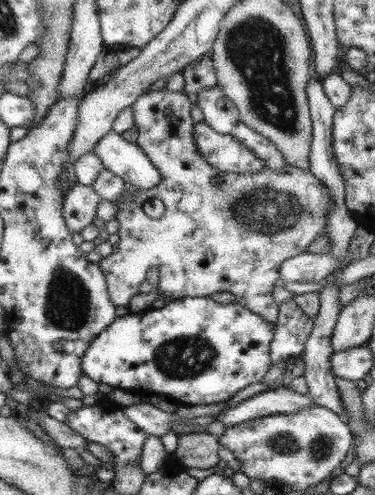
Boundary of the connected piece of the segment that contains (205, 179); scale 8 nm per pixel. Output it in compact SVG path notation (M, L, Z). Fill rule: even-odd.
M163 88L160 90L152 91L149 89L145 91L141 96L138 96L130 107L132 109L132 118L134 122L133 128L138 132L135 143L145 153L145 156L149 158L151 164L153 164L153 166L160 172L161 180L157 186L154 186L149 190L134 190L133 188L124 185L123 193L117 197L115 202L112 202L117 206L117 212L115 213L114 218L117 219L117 222L119 223L117 233L119 241L115 244L115 248L113 252L109 254L109 257L101 258L96 264L104 274L109 298L116 307L128 306L129 299L138 292L139 284L144 280L145 270L153 268L154 266L158 270L158 281L155 292L159 294L159 296L167 296L167 298L173 298L173 300L175 300L185 297L209 297L211 294L215 294L215 292L229 292L229 294L233 294L235 298L234 302L244 306L253 314L260 316L265 322L274 324L278 317L278 304L273 301L271 290L273 290L275 282L277 282L277 278L279 278L279 265L284 260L305 252L307 246L309 246L317 236L320 236L322 230L325 230L328 212L330 212L330 208L332 208L332 198L330 197L328 190L322 185L322 182L317 180L317 177L313 176L313 173L309 169L300 169L296 166L288 165L287 163L278 169L268 169L267 167L263 167L257 172L244 172L241 174L226 172L221 174L223 182L219 185L214 185L212 181L213 177L220 173L206 160L202 159L196 144L194 143L194 123L189 114L191 104L193 104L192 97L183 94L181 91L172 92L166 91L165 88ZM130 190L133 190L133 193L131 193L133 201L126 201L126 192L128 193ZM152 198L158 198L164 206L164 213L156 219L147 217L141 210L141 206L143 206L147 200L151 200Z

